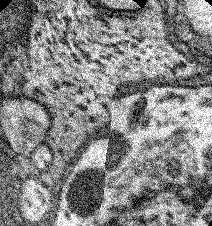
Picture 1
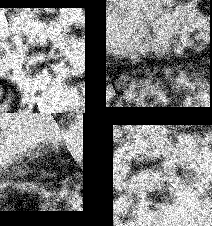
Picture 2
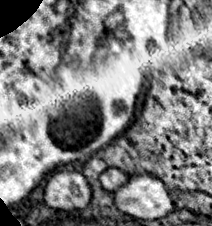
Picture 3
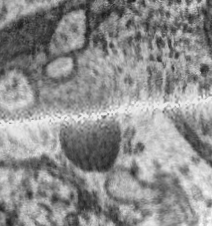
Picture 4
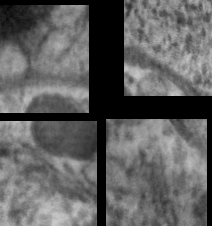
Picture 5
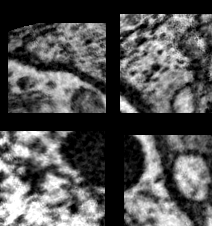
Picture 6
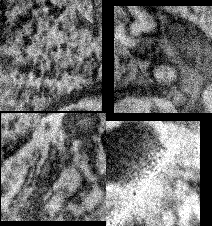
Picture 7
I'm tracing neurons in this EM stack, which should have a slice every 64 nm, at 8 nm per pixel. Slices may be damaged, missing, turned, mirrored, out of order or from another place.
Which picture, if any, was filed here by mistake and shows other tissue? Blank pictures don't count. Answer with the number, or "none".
2

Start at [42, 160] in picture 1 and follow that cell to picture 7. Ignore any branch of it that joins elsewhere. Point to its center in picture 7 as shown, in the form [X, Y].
[164, 73]

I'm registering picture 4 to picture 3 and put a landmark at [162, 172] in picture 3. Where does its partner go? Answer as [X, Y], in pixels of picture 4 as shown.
[98, 48]

